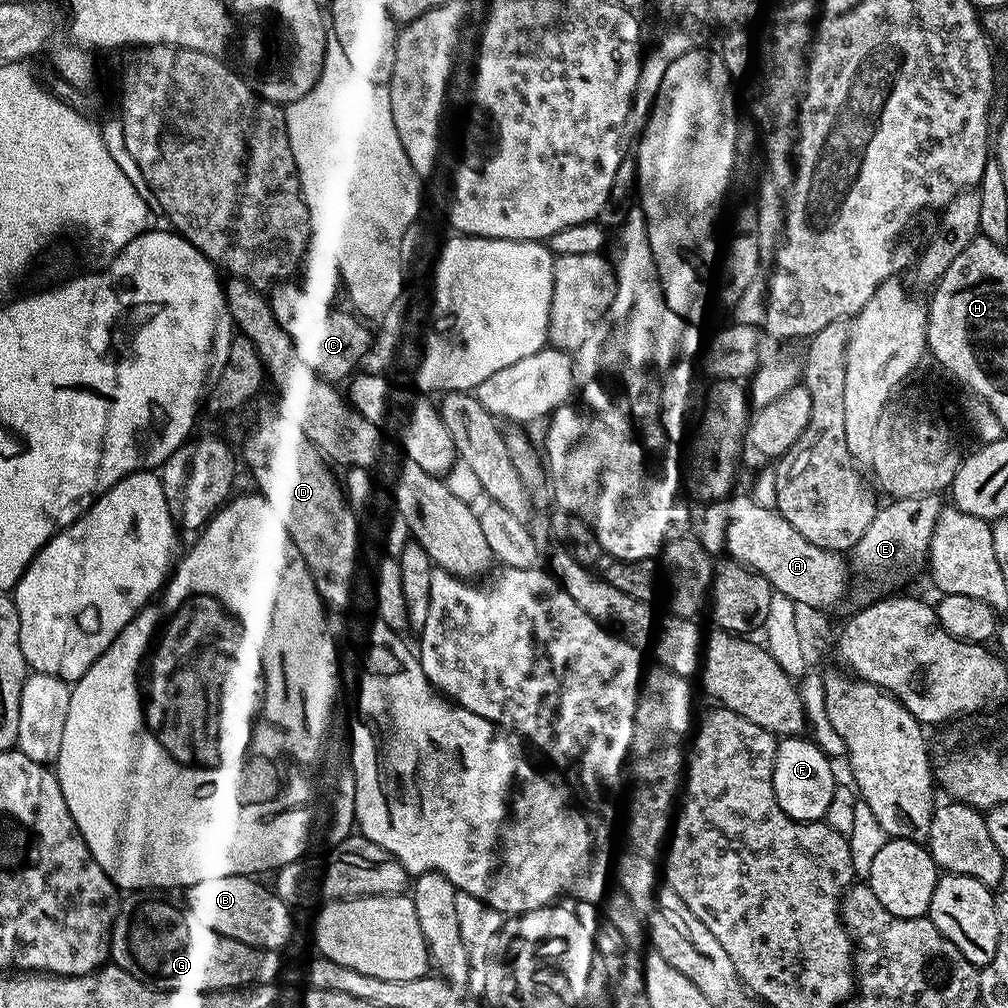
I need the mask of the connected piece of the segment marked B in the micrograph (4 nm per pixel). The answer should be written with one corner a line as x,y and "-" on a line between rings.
251,876
206,878
206,882
194,882
194,886
183,889
183,903
194,914
194,918
214,930
214,934
280,952
291,942
296,932
296,924
292,921
294,912
286,902
282,902
282,898
276,896
269,885
267,888
258,881

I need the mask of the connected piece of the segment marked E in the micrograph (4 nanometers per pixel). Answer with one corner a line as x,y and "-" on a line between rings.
939,495
902,496
889,499
888,505
877,507
870,530
862,534
860,541
852,547
850,564
860,576
865,576
876,588
900,590
911,576
925,567
928,559
930,538
940,517
942,501

